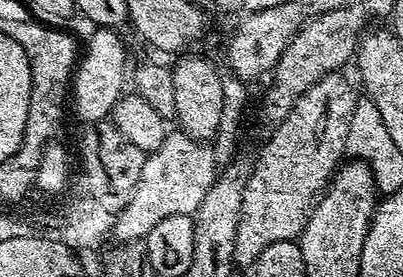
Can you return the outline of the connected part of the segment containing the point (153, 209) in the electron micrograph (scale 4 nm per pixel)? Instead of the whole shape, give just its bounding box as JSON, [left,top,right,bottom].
[112,129,219,243]

